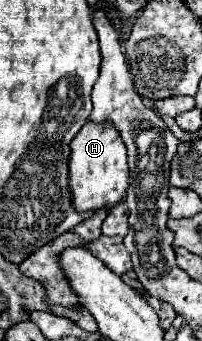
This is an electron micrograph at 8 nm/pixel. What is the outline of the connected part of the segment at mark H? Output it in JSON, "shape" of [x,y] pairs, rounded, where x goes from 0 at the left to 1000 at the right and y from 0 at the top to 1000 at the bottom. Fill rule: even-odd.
{"shape":[[[431,364],[351,411],[342,457],[342,551],[351,592],[391,628],[431,628],[480,610],[550,610],[609,587],[639,545],[639,493],[629,493],[629,434],[550,364]]]}

